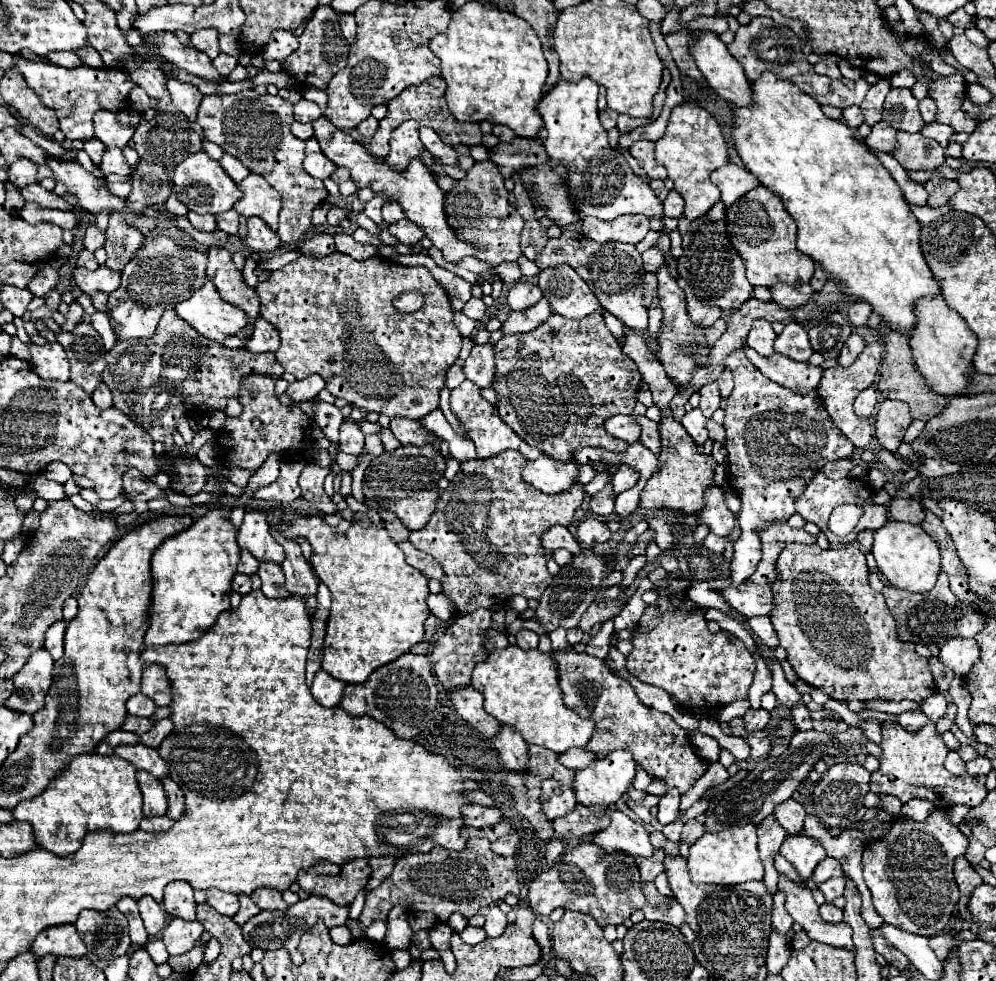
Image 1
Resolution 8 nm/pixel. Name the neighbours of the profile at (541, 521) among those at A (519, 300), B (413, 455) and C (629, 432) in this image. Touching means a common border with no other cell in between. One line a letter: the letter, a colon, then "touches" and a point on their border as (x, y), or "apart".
A: apart
B: touches (424, 526)
C: apart

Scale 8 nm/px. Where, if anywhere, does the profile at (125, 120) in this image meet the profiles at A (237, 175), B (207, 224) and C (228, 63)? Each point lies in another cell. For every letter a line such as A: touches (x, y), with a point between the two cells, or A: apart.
A: apart
B: apart
C: apart

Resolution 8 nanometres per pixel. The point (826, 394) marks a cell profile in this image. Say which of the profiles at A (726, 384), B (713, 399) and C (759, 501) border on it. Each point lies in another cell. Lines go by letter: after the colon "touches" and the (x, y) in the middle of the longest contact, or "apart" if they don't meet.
A: apart
B: apart
C: touches (833, 421)

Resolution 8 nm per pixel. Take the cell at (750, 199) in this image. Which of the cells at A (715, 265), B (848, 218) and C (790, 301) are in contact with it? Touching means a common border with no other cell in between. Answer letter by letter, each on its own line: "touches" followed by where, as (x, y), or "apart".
A: touches (736, 250)
B: touches (793, 220)
C: touches (788, 284)

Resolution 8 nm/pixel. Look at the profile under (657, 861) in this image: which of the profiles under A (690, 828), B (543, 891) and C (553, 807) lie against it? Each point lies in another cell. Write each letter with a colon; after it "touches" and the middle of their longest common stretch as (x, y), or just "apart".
A: apart
B: touches (637, 869)
C: apart

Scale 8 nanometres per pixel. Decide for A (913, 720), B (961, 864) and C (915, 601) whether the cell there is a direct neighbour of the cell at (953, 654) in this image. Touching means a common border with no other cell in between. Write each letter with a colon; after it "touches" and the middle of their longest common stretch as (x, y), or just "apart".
A: apart
B: apart
C: touches (948, 638)

